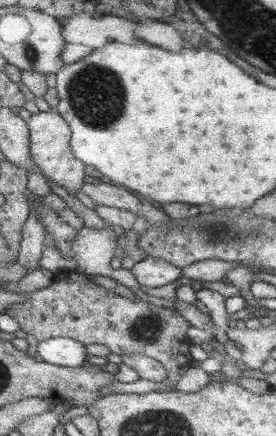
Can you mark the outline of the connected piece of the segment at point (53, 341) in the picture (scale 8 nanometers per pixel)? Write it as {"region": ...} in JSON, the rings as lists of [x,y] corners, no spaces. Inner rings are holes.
{"region":[[[67,337],[50,338],[37,344],[37,352],[49,364],[81,367],[87,361],[87,348],[78,340]]]}

